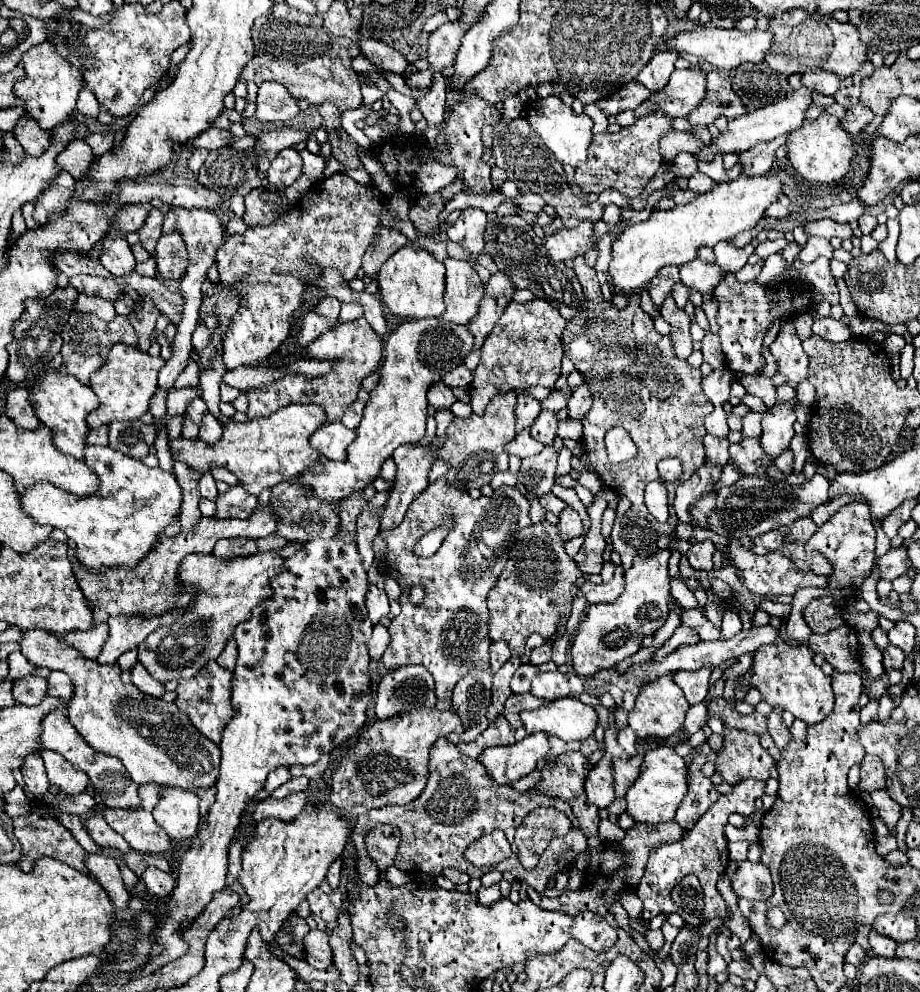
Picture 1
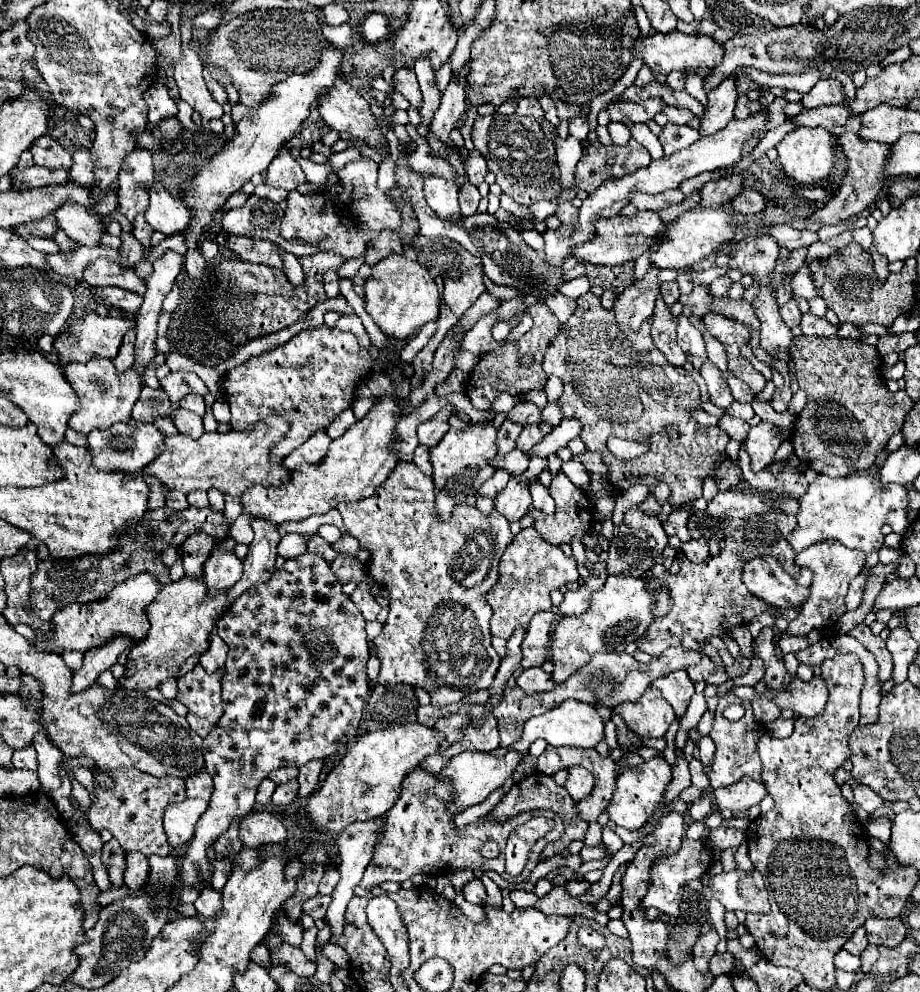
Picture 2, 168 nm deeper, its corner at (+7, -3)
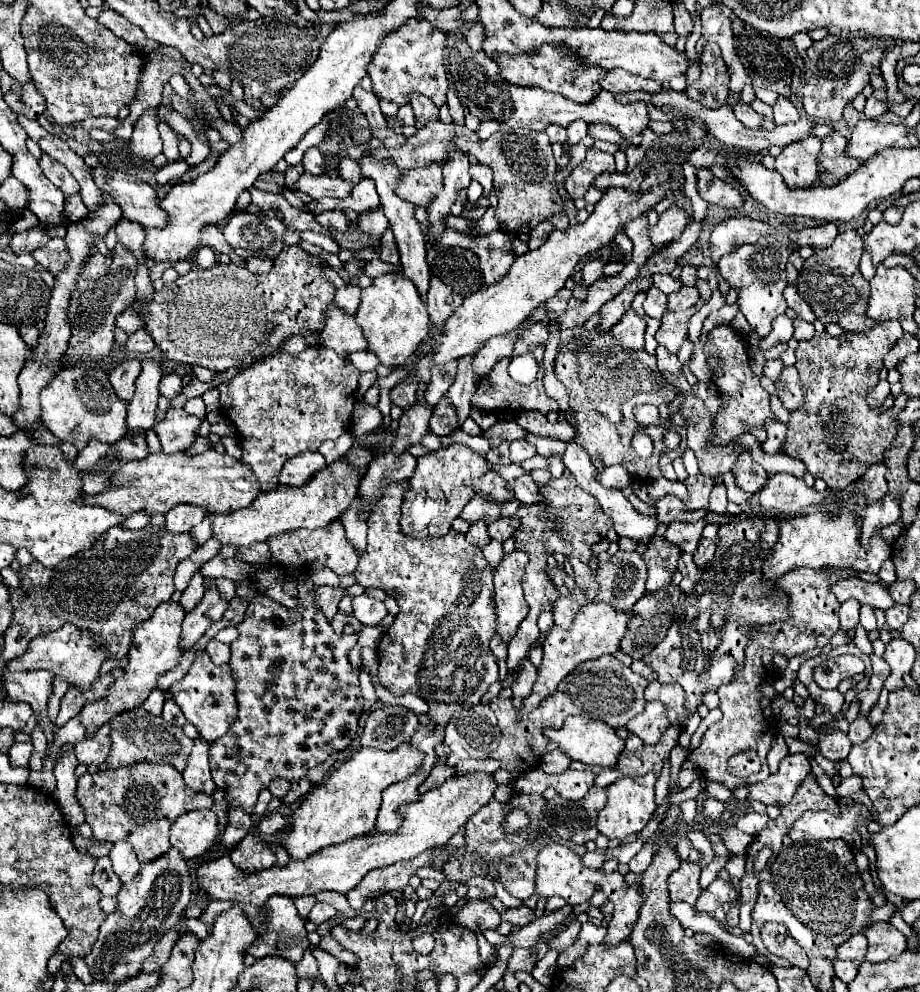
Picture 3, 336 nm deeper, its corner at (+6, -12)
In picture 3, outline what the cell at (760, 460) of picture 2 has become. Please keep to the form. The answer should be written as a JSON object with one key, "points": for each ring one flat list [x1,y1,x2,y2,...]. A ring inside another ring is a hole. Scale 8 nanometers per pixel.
{"points":[[748,451,738,455,738,459,732,467,732,473,734,473,736,487,740,487,748,493,758,493,764,487,764,483,768,481,766,471,750,457]]}

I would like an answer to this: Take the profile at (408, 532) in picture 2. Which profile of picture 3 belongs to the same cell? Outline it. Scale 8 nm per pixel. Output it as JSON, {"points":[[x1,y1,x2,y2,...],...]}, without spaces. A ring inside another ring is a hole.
{"points":[[400,481,384,489,384,497,376,503,368,517,368,547,366,553,360,553,358,567,354,571,354,577,360,585,364,587,382,587,386,593,398,591,398,605,400,613,396,615,394,623,390,629,382,635,382,641,378,643,378,657,380,657,380,667,378,667,378,677,380,683,394,695,404,695,404,693,414,693,422,697,428,703,428,717,432,719,436,729,426,729,420,725,420,729,412,735,410,743,424,753,424,763,418,767,418,771,396,783,390,785,384,793,384,801,378,813,376,829,378,831,396,831,402,823,402,817,396,813,398,805,416,801,418,799,418,785,424,783,428,777,428,769,434,761,434,747,444,741,444,727,448,719,452,717,454,711,462,707,472,707,480,703,482,695,488,691,488,687,498,679,498,665,496,657,492,655,488,641,496,633,496,607,494,607,494,585,492,585,492,575,494,571,488,567,488,561,482,555,482,549,476,545,470,545,464,537,464,533,448,531,444,537,438,539,410,539,402,535,398,519,400,519,400,505,404,491,408,487,408,481]]}

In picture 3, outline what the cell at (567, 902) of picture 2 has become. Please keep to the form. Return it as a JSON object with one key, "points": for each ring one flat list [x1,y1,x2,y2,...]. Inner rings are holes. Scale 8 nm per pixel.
{"points":[[520,905,520,907,514,907,514,909,506,909,504,913,500,913,502,915,502,921,510,921,512,925,528,925,528,923,532,923,536,917,534,917,534,909,528,909,528,907,524,907,524,905]]}

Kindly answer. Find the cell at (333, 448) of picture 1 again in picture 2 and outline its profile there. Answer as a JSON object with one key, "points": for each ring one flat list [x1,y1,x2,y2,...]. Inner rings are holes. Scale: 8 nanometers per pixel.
{"points":[[317,430,307,442,303,442,299,448,295,448,283,462,283,466,287,470,295,470,299,464,307,462,307,464,319,464,323,462,323,458,327,456,331,438,327,436,325,430]]}

